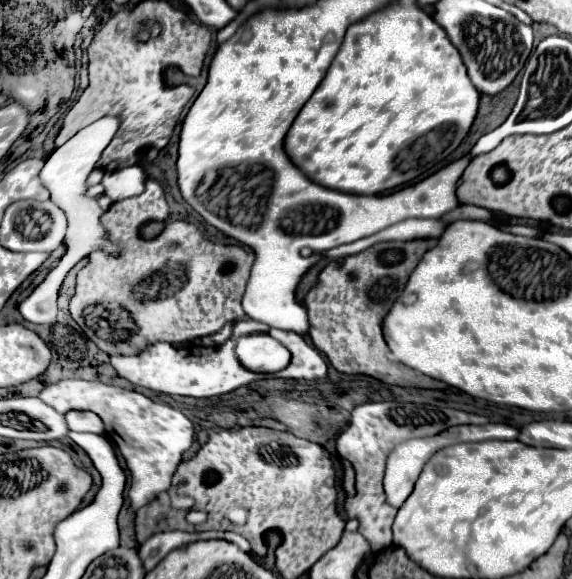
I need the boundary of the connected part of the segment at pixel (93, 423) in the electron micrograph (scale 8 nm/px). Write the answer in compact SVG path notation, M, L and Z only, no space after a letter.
M69 411L65 415L65 421L71 431L85 431L85 433L103 435L103 421L91 411Z

